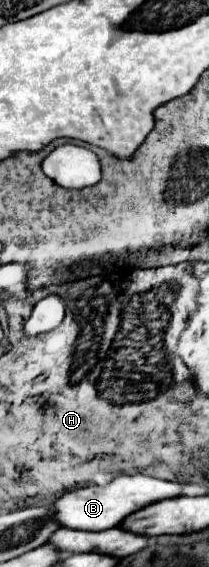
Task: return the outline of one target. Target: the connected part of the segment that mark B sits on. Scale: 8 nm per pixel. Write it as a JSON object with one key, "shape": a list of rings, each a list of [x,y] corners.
{"shape":[[[133,474],[133,476],[117,476],[109,486],[85,486],[79,490],[71,490],[63,494],[55,504],[53,510],[57,510],[57,522],[65,528],[77,528],[77,530],[109,530],[119,526],[129,514],[155,504],[159,500],[177,498],[183,492],[185,482],[179,480],[159,480],[145,474]]]}

